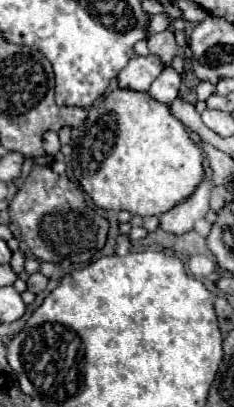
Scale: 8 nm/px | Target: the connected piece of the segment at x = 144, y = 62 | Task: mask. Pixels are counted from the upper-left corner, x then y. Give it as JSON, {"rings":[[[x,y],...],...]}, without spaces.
{"rings":[[[133,56],[129,64],[119,72],[117,82],[123,90],[135,90],[135,92],[147,92],[151,82],[161,74],[163,64],[155,56]]]}

